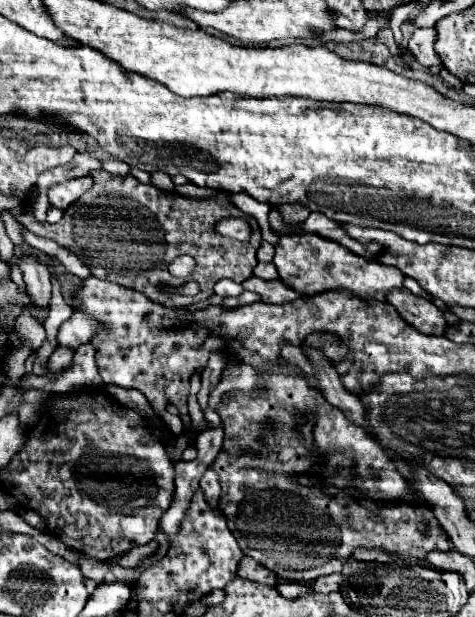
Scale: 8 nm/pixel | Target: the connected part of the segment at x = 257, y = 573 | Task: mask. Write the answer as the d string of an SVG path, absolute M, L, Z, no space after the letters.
M245 556L239 562L239 576L247 578L247 580L255 580L259 584L269 584L269 586L277 586L279 584L277 574L273 570L265 568L263 564L257 564L251 556Z

